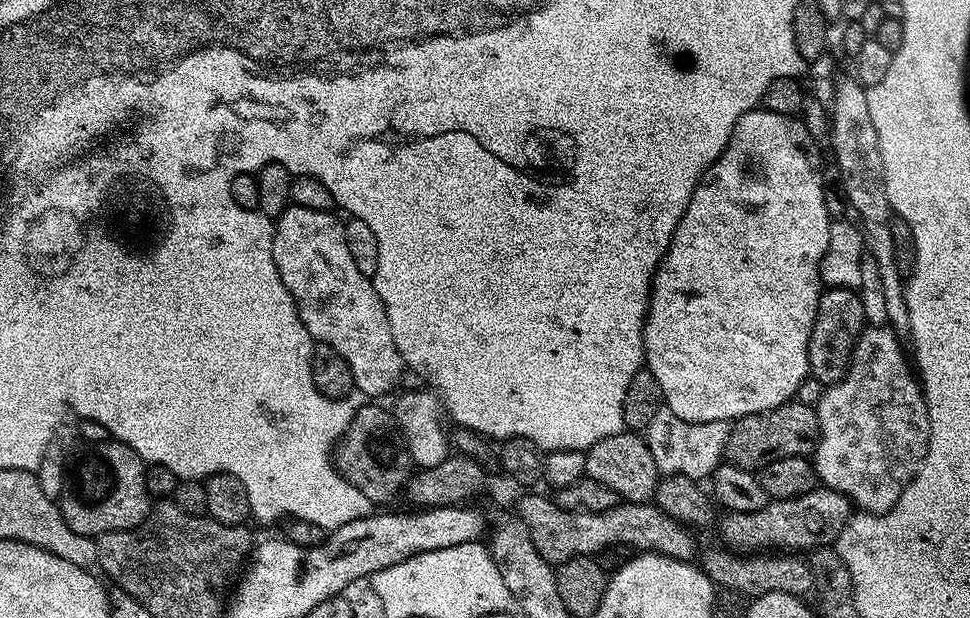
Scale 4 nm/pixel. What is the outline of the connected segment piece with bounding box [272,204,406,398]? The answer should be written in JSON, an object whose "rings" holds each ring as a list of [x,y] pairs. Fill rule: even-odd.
{"rings":[[[292,204],[282,215],[275,217],[272,253],[274,266],[278,266],[278,274],[286,290],[290,290],[292,301],[296,304],[306,330],[316,344],[325,344],[342,354],[342,358],[350,366],[355,391],[368,396],[364,398],[380,398],[376,396],[384,396],[392,391],[395,393],[396,383],[399,382],[400,375],[406,372],[406,365],[400,357],[398,346],[394,346],[394,334],[390,334],[390,318],[380,297],[380,289],[369,277],[364,276],[354,263],[350,246],[346,246],[342,220],[332,212],[306,210]]]}

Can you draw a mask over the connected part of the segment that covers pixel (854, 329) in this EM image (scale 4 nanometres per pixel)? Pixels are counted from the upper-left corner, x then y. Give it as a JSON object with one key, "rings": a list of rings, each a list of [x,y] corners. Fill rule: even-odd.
{"rings":[[[825,287],[820,294],[820,301],[814,314],[814,326],[810,330],[810,342],[808,343],[808,370],[811,379],[817,380],[820,386],[836,384],[846,374],[846,370],[852,361],[852,351],[858,342],[861,332],[866,327],[862,302],[859,291],[851,288]]]}

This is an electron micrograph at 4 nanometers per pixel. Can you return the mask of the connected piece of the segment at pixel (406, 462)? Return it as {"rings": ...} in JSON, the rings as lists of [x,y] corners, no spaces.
{"rings":[[[368,402],[365,408],[361,407],[351,424],[348,425],[343,436],[336,442],[334,449],[334,463],[336,471],[341,476],[350,481],[354,486],[358,486],[358,490],[362,490],[362,494],[366,494],[366,498],[370,498],[370,502],[374,506],[392,506],[396,500],[396,495],[405,491],[406,485],[414,475],[414,465],[408,447],[403,439],[398,435],[398,429],[394,423],[394,416],[391,411],[388,412],[384,408],[379,408],[379,403]]]}

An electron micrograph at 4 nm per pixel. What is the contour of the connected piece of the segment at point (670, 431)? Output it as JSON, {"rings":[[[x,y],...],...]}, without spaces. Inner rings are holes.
{"rings":[[[662,408],[651,419],[650,426],[644,429],[644,437],[661,475],[688,477],[702,482],[709,479],[713,470],[721,463],[730,432],[729,421],[688,423],[667,408]]]}

